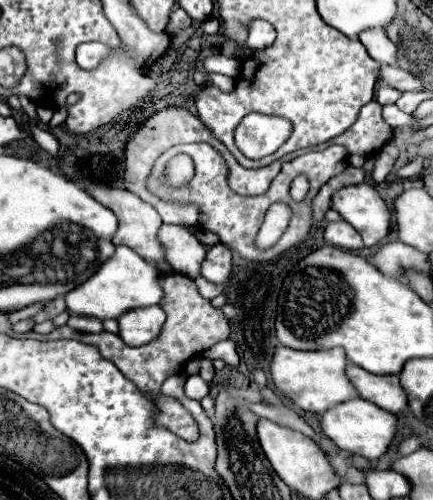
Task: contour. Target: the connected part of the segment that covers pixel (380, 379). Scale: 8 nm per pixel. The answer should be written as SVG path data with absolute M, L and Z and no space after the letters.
M349 365L347 377L365 401L371 401L391 413L407 409L407 397L399 385L397 375L375 375L357 365Z

